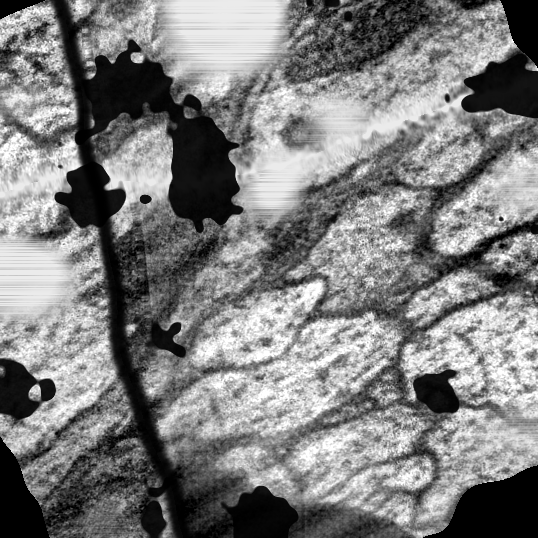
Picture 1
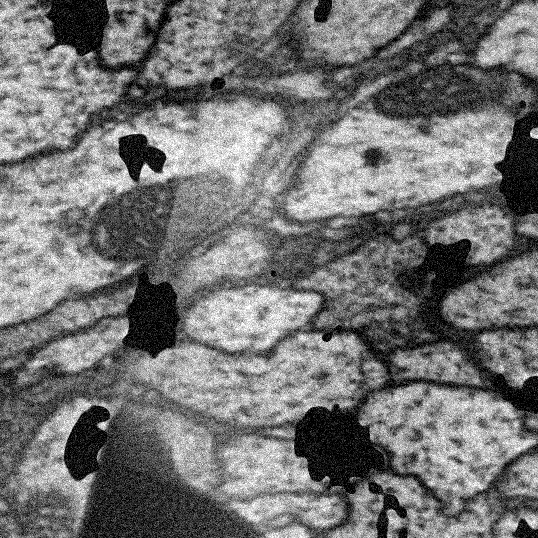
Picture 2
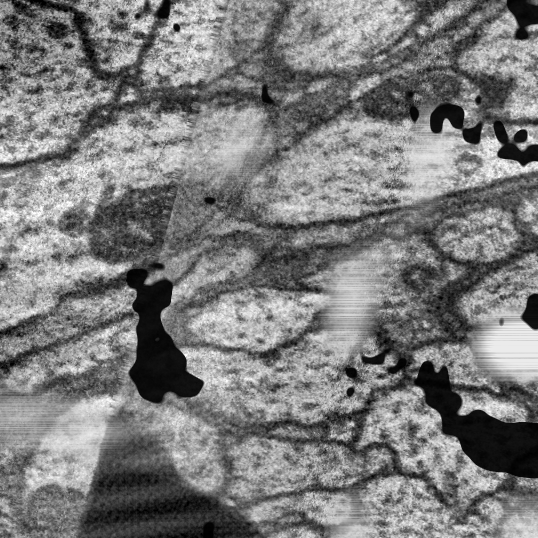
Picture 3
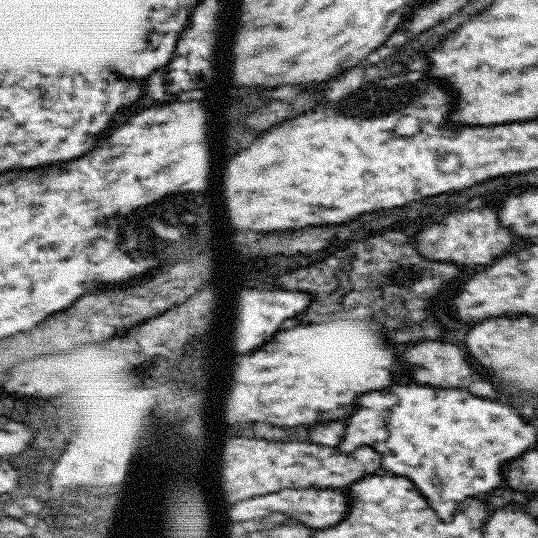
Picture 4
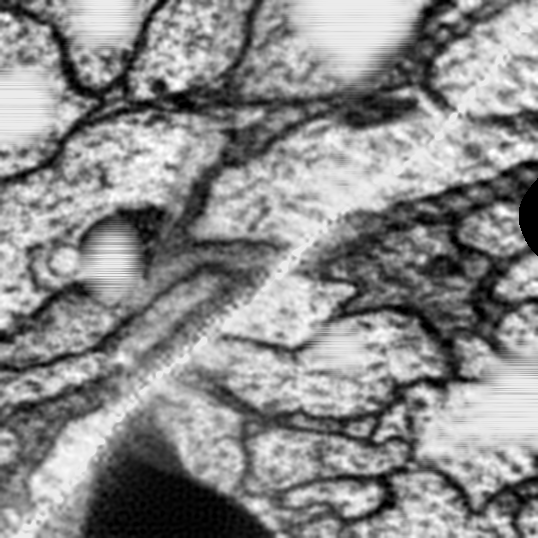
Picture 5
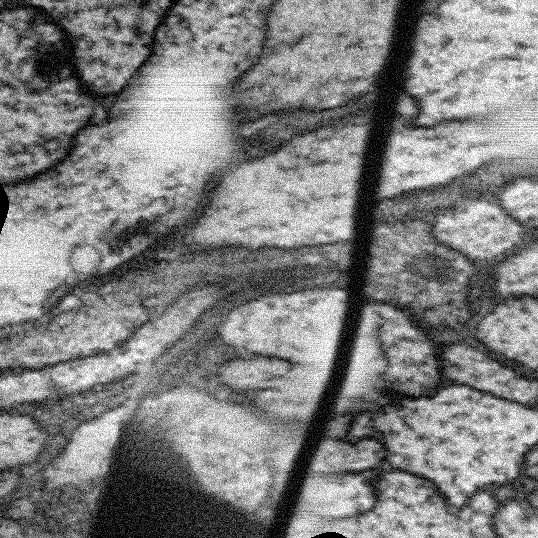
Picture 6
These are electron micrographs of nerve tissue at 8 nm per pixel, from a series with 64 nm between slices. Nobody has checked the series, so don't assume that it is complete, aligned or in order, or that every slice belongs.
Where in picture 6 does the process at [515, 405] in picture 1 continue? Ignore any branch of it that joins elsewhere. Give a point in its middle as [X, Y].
[465, 441]

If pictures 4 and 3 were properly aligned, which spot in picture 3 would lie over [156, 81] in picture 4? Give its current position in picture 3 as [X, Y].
[125, 82]

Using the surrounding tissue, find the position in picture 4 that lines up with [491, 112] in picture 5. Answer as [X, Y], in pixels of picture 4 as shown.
[470, 122]

